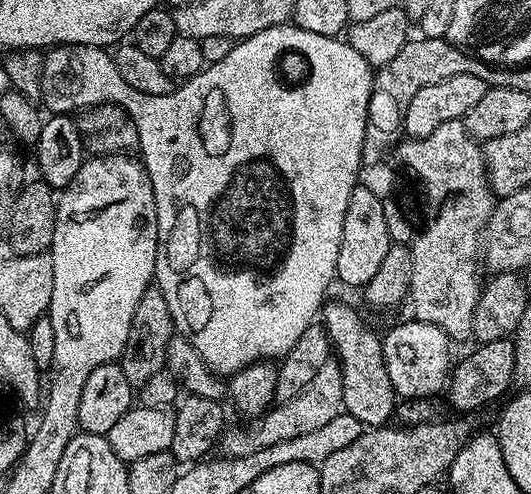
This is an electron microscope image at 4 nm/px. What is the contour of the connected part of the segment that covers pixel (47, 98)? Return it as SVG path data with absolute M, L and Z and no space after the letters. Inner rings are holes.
M276 26L269 30L261 30L257 34L245 37L244 40L232 43L229 54L225 54L225 58L221 58L221 62L213 62L204 66L197 75L191 76L187 80L182 81L178 86L172 87L169 94L161 94L160 96L141 94L141 90L133 90L133 86L129 86L129 82L125 82L125 78L121 78L121 74L115 65L115 57L106 48L94 48L93 46L81 46L80 44L60 44L59 47L50 49L44 55L43 69L41 70L41 104L44 109L46 109L45 107L48 108L46 110L48 113L75 114L80 110L90 110L100 106L114 106L125 109L128 118L137 126L137 138L139 139L137 152L141 157L143 167L146 168L151 179L153 198L157 206L157 222L159 223L159 249L155 259L154 283L161 290L161 294L165 294L165 302L169 302L169 314L175 323L176 333L186 338L189 342L193 342L197 354L201 354L201 358L207 363L207 367L212 372L224 378L230 378L247 364L259 361L274 361L276 358L282 358L287 355L287 351L297 342L297 338L301 338L301 334L305 334L307 327L310 324L316 323L317 317L320 315L321 309L328 299L327 287L330 286L331 280L333 284L333 281L336 279L337 254L341 250L341 234L345 230L345 210L349 206L349 198L353 194L353 190L357 187L358 180L355 179L359 176L359 163L364 163L365 160L363 155L363 139L367 133L367 111L369 110L372 79L373 69L371 65L365 62L365 58L361 58L361 54L357 54L357 50L353 50L353 46L348 44L346 39L313 34L309 30L294 26Z

